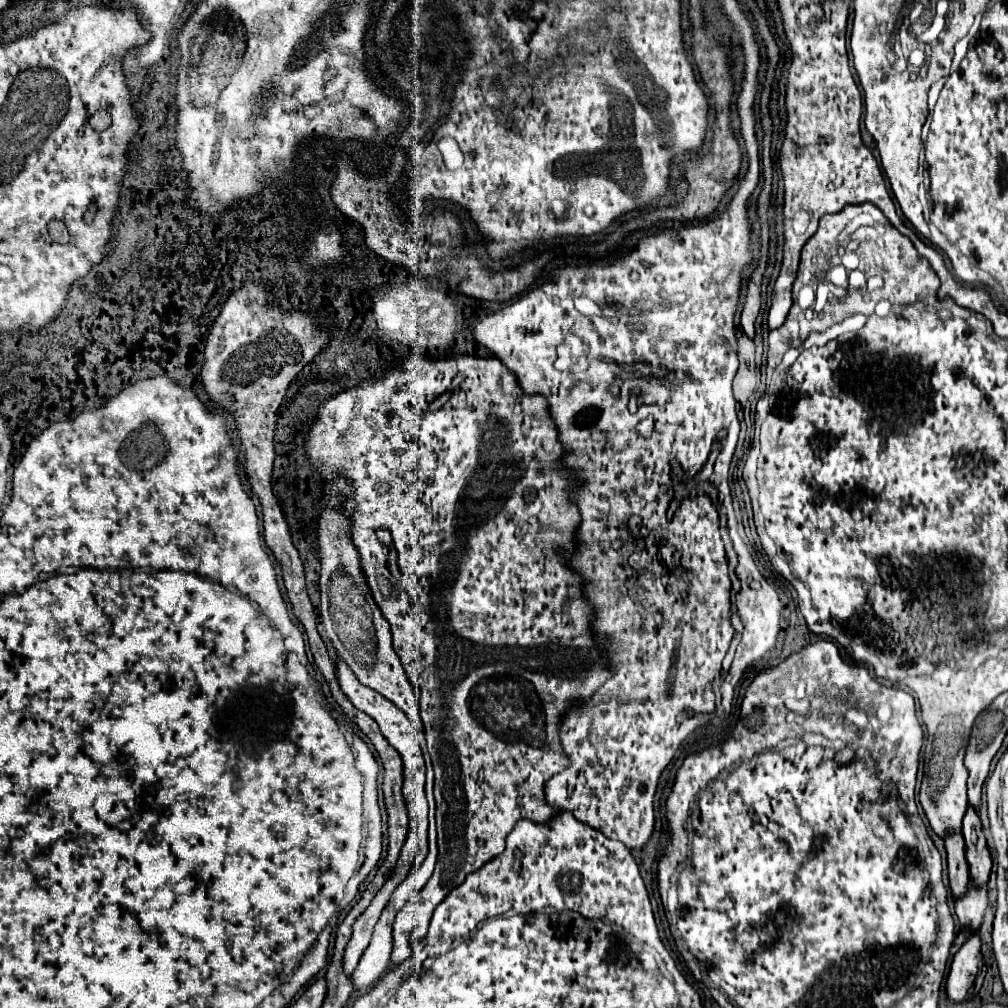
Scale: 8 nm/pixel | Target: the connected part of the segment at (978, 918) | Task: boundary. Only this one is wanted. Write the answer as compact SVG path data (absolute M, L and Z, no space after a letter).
M968 888L966 896L956 900L956 916L964 930L978 932L980 924L984 920L984 912L988 908L988 896L986 888Z

